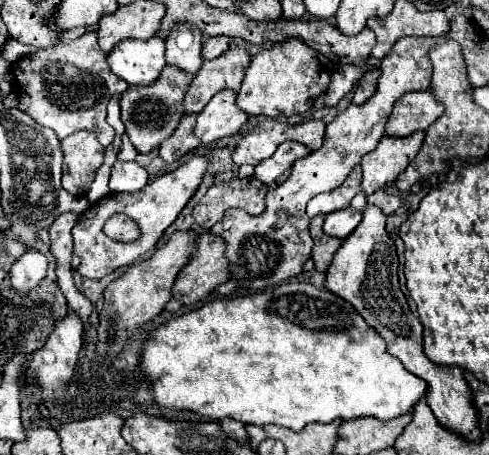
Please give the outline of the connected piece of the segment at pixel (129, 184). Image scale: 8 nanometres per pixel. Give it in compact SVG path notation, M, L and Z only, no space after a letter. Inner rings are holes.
M116 161L112 165L112 173L110 173L112 193L140 191L146 187L146 183L148 183L148 173L136 161Z

